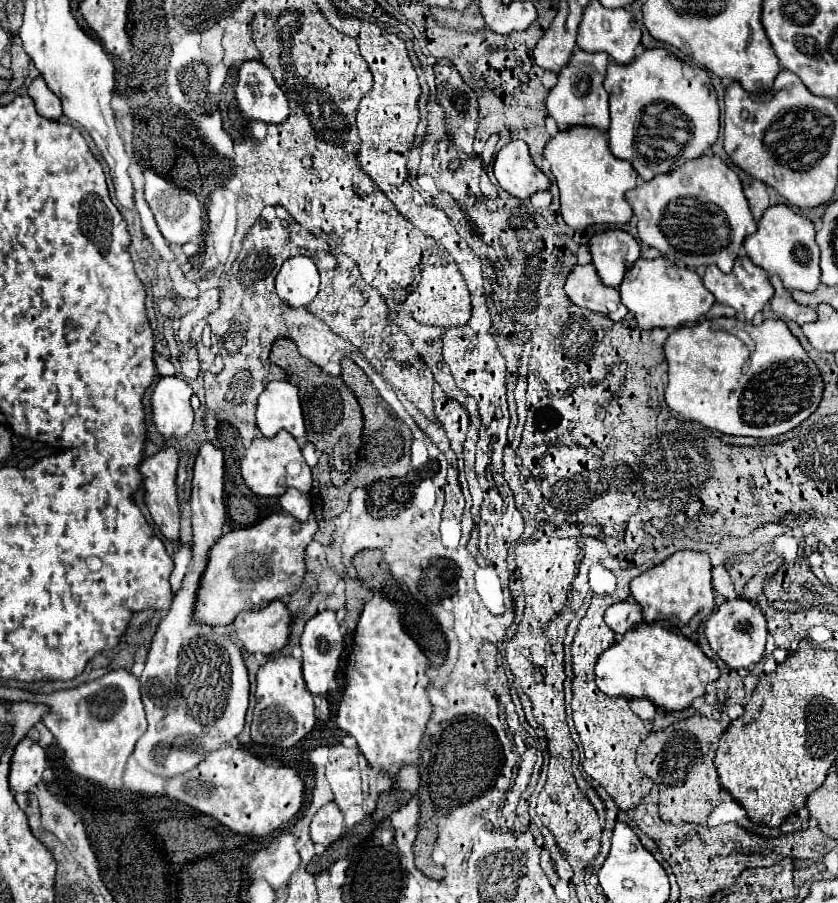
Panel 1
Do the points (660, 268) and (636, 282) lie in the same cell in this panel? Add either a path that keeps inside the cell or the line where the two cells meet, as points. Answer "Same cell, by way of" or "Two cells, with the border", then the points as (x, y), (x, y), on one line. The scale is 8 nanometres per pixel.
Same cell, by way of (646, 288)

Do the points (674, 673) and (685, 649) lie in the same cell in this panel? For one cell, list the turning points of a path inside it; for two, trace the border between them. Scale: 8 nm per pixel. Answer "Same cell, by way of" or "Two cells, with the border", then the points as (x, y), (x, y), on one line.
Same cell, by way of (684, 662)

